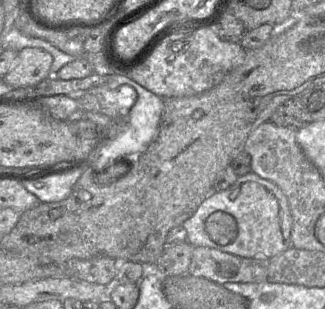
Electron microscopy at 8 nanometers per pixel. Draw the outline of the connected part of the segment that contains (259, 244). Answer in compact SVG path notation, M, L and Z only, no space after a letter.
M254 172L239 176L228 189L207 197L182 226L193 246L214 248L244 258L271 258L291 245L293 218L288 199L272 181Z

